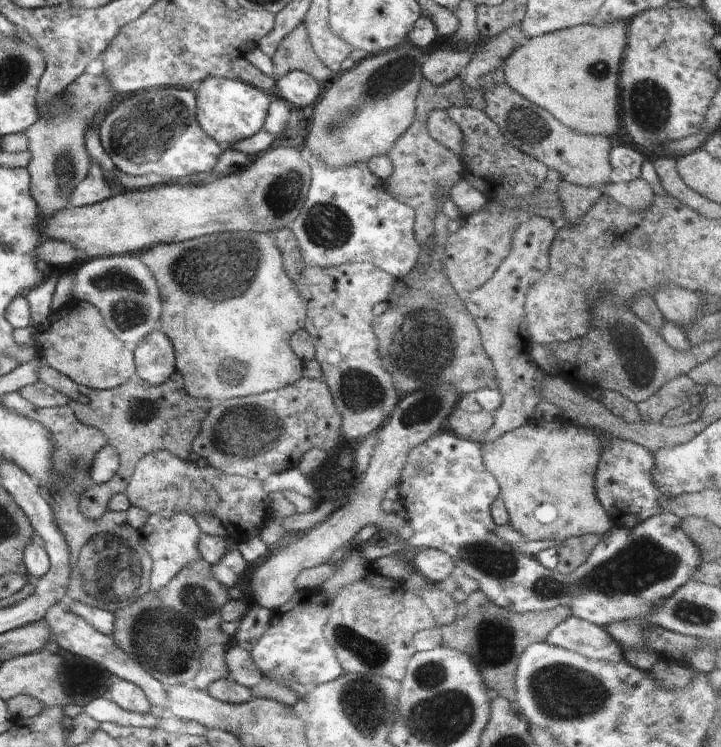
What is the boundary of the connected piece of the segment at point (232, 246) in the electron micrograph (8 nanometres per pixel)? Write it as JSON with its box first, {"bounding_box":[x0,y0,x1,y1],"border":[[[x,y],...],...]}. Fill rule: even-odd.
{"bounding_box":[136,234,307,403],"border":[[[218,234],[188,242],[158,243],[141,252],[136,258],[148,266],[160,288],[162,332],[174,344],[176,368],[191,397],[221,403],[232,396],[242,398],[273,391],[303,376],[303,361],[294,354],[290,339],[305,326],[307,302],[286,274],[272,234]]]}

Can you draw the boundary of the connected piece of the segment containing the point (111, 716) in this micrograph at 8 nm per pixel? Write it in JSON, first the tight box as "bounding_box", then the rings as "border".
{"bounding_box":[84,698,158,728],"border":[[[96,698],[94,702],[90,702],[88,706],[84,706],[84,712],[88,716],[92,716],[98,722],[114,722],[120,726],[146,726],[146,728],[154,728],[158,724],[158,720],[150,714],[134,714],[122,710],[118,704],[114,704],[112,700],[106,698]]]}

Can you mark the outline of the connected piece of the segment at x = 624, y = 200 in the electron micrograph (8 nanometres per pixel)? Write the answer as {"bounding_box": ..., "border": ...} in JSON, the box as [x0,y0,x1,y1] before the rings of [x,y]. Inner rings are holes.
{"bounding_box":[604,176,654,209],"border":[[[641,176],[630,182],[616,178],[616,181],[605,184],[604,194],[631,209],[639,209],[647,205],[654,196],[650,183]]]}

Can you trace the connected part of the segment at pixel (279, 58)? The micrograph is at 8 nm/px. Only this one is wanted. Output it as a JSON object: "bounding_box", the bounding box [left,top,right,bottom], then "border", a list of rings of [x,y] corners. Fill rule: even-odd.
{"bounding_box":[271,23,334,84],"border":[[[300,23],[280,41],[271,59],[276,78],[284,76],[288,71],[307,72],[320,84],[334,78],[334,73],[314,52],[304,23]]]}

